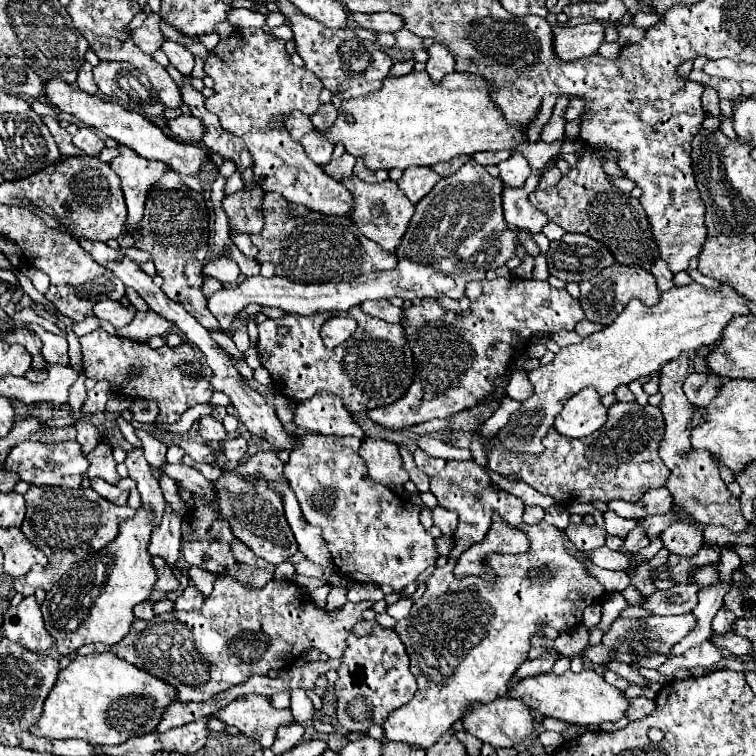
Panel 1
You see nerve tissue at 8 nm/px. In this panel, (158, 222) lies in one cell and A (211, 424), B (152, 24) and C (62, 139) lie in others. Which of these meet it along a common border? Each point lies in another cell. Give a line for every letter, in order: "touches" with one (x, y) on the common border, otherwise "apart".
A: apart
B: apart
C: apart

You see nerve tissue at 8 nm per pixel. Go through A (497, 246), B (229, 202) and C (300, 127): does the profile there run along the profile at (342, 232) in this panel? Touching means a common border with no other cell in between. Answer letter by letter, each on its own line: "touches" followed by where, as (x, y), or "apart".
A: touches (341, 280)
B: touches (262, 215)
C: apart

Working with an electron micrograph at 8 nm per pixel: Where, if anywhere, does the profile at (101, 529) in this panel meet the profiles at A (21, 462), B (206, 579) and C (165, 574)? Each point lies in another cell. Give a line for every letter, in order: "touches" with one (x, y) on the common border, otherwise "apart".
A: touches (56, 486)
B: apart
C: apart

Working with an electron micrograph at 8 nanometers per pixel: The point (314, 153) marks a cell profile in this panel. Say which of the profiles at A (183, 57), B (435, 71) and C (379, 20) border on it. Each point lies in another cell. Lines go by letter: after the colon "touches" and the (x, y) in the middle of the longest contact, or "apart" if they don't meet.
A: apart
B: apart
C: apart

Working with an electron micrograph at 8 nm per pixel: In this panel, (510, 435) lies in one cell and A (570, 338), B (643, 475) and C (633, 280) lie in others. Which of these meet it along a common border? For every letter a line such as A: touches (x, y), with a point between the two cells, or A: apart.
A: touches (572, 344)
B: touches (524, 453)
C: touches (640, 302)

